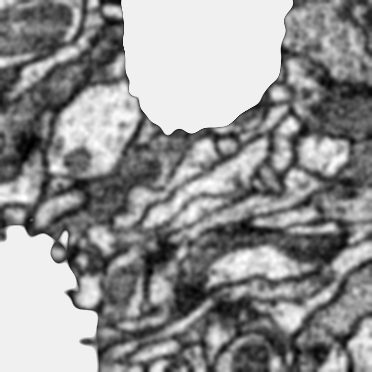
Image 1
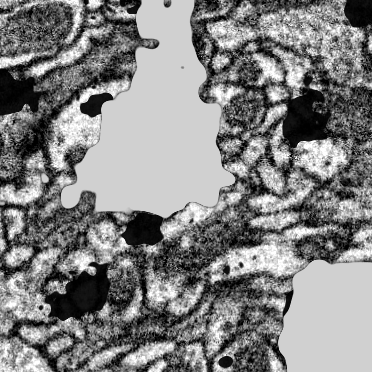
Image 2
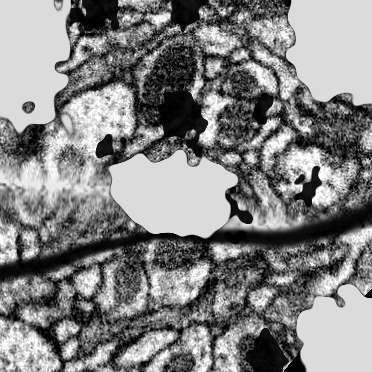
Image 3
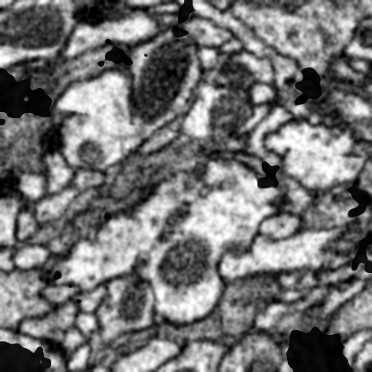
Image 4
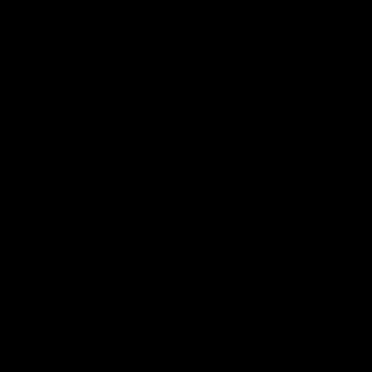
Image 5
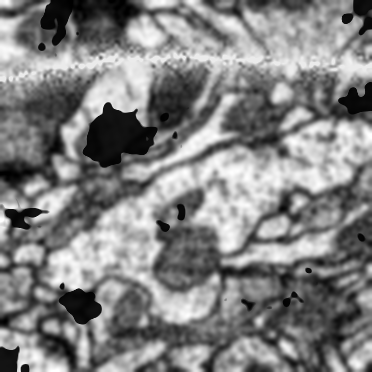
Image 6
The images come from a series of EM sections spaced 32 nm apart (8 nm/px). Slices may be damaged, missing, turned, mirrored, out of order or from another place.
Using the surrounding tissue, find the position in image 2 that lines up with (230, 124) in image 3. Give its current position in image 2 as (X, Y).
(236, 114)

